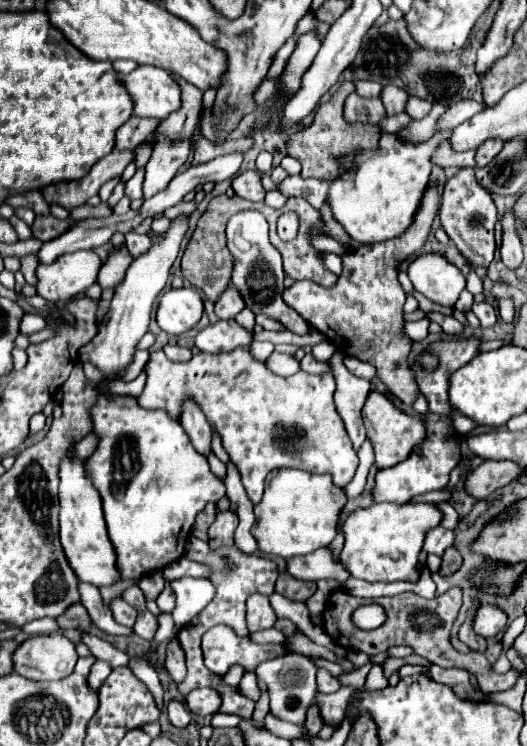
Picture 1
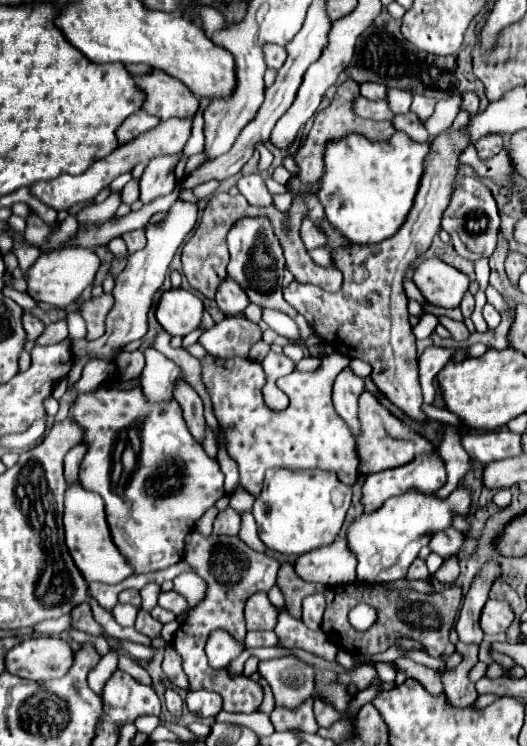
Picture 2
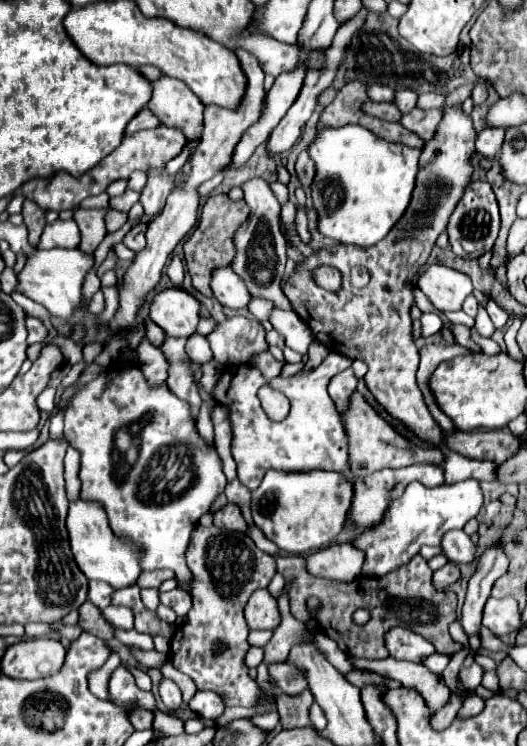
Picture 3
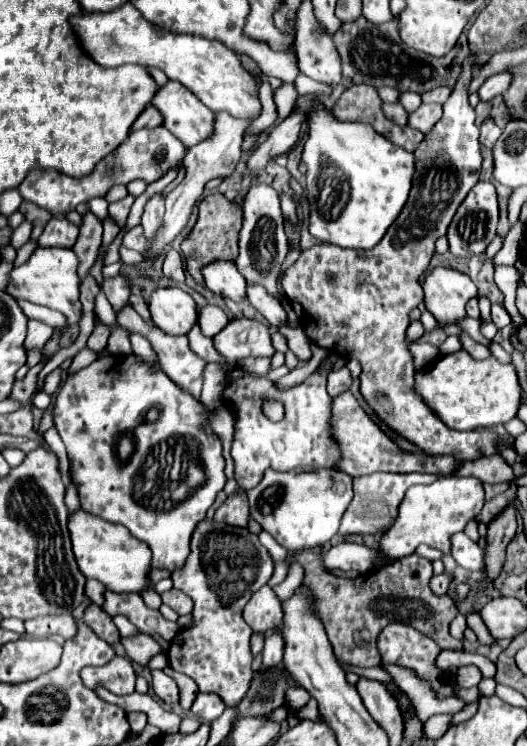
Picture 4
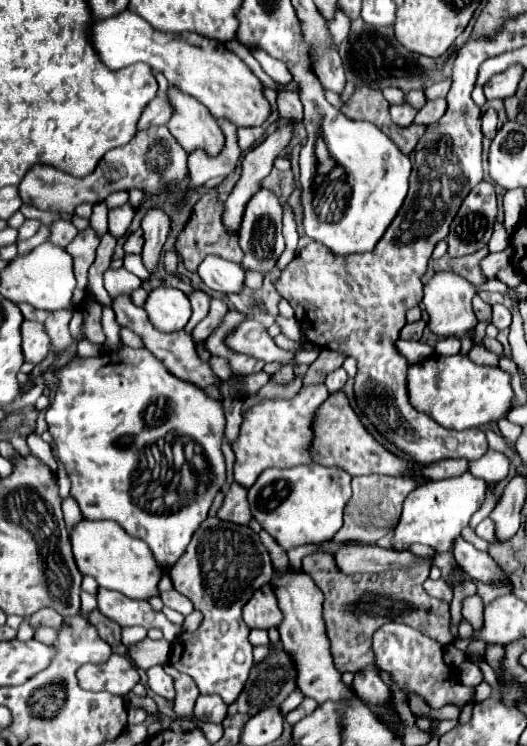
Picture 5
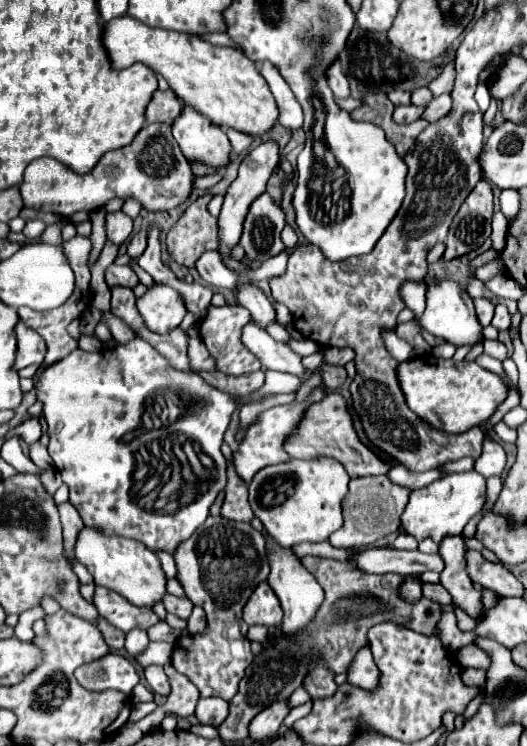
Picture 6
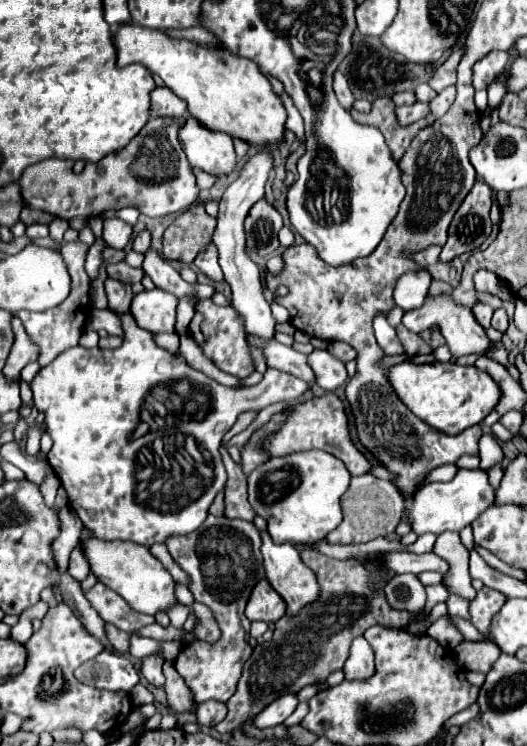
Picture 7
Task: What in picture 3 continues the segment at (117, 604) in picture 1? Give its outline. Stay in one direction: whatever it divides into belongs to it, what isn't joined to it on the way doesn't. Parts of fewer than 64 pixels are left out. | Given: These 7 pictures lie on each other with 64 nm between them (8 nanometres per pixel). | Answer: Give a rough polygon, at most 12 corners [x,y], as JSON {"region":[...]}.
{"region":[[106,608],[106,620],[120,628],[132,630],[134,616],[128,608]]}

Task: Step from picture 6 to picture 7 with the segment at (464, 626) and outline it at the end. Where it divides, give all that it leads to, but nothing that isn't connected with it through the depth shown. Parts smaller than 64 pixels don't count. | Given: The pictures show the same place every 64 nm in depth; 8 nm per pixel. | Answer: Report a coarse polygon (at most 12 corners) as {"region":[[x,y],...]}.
{"region":[[448,590],[450,616],[468,620],[468,600]]}

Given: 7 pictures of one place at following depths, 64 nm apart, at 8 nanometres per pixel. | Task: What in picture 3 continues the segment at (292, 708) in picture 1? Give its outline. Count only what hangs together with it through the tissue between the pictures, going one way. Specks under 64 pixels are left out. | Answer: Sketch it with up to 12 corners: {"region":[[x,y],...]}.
{"region":[[272,664],[270,676],[286,694],[306,690],[306,680],[288,668],[288,664]]}

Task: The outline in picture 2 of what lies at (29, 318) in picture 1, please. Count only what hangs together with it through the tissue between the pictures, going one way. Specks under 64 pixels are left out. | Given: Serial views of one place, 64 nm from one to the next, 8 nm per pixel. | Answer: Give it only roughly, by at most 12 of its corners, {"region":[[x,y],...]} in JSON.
{"region":[[24,312],[22,322],[28,340],[36,342],[44,324],[34,314]]}

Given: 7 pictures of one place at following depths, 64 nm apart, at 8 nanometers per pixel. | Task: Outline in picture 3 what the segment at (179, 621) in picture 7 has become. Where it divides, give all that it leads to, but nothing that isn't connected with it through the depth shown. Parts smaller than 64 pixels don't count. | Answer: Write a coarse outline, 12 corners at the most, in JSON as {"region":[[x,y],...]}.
{"region":[[182,588],[160,594],[160,602],[170,606],[178,616],[192,608],[188,592]]}

